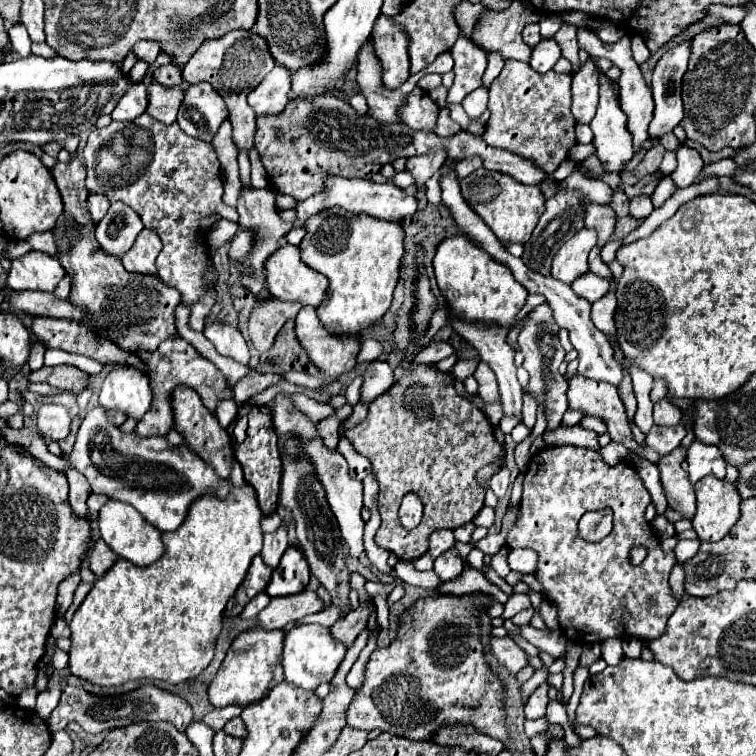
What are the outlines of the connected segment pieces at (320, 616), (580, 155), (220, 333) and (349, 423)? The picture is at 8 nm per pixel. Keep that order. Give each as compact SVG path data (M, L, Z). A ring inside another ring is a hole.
M325 607L325 611L321 613L315 613L315 615L307 615L299 621L295 621L295 625L305 625L305 623L319 623L319 625L325 625L325 627L331 627L337 619L339 619L339 613L337 607Z
M577 143L577 145L569 151L569 157L571 157L575 163L583 163L593 151L595 151L593 143L591 143L591 145L581 145L581 143Z
M213 323L213 325L205 325L203 335L215 345L215 349L225 355L231 357L243 365L247 365L249 361L249 347L241 335L241 331L233 325L223 325L223 323Z
M359 401L359 403L353 407L353 413L351 413L351 417L345 421L345 429L349 429L349 427L353 427L353 425L361 423L361 421L365 419L365 415L367 415L367 405Z

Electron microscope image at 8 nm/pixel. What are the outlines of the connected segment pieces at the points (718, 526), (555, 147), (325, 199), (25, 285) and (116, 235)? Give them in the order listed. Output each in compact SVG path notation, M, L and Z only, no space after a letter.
M707 475L695 485L697 513L693 517L693 529L701 541L721 541L723 535L739 519L741 497L733 483Z
M511 59L489 87L489 111L491 117L485 125L483 141L531 159L545 173L553 173L577 143L571 113L571 75L559 75L555 71L537 73L529 63Z
M333 177L329 183L325 183L325 191L321 195L313 195L305 201L297 201L295 211L297 211L297 225L301 227L309 215L315 215L317 211L329 209L329 207L339 207L351 213L367 213L377 219L385 221L403 221L405 217L415 215L417 211L417 199L407 195L405 189L393 185L393 183L383 183L377 185L373 181L363 181L363 179L343 179L343 177Z
M31 251L13 259L7 285L15 291L53 291L65 277L65 269L57 257Z
M111 203L109 215L97 223L95 239L103 251L121 259L131 249L141 229L141 217L135 211L129 211L123 203Z

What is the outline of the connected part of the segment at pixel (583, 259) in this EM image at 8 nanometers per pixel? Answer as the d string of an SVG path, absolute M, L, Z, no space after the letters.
M583 227L581 231L577 231L557 251L557 255L553 259L553 267L551 267L551 277L571 285L577 277L587 273L589 271L587 257L589 257L589 251L595 247L595 243L597 243L595 229Z

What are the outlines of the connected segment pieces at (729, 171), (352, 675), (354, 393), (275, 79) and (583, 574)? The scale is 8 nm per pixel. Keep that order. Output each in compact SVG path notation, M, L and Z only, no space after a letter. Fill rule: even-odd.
M721 159L713 165L705 165L699 173L699 177L693 181L693 185L697 185L699 181L703 181L703 177L707 177L707 173L715 173L717 177L723 177L723 175L733 175L737 171L737 165L733 163L733 159Z
M373 603L373 611L370 614L368 620L368 627L371 629L371 637L367 642L367 645L362 649L357 661L352 666L348 675L346 676L346 683L348 686L354 690L358 689L364 682L364 672L365 666L369 661L369 658L373 651L377 648L377 637L378 633L376 631L377 622L376 622L376 611L375 605Z
M357 375L353 379L353 383L345 389L345 397L347 397L349 405L355 405L359 401L359 397L361 397L361 385L363 385L363 375Z
M277 65L253 93L249 93L247 101L257 115L277 115L285 109L289 101L291 77L285 67Z
M575 445L543 447L531 457L519 515L507 533L507 547L525 547L539 555L535 579L543 585L547 601L557 607L559 625L567 639L575 643L601 643L609 637L629 635L649 643L665 633L667 619L679 605L669 585L677 557L673 551L665 553L661 549L661 541L645 521L649 503L647 487L627 461L607 465L597 451ZM605 505L613 509L613 531L599 543L581 539L577 529L581 515ZM633 545L649 549L641 567L629 563L629 549Z

